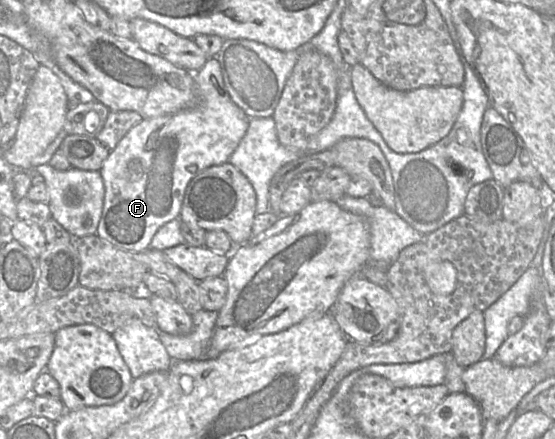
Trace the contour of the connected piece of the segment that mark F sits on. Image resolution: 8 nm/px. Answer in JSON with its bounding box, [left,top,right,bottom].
[96,57,250,252]

